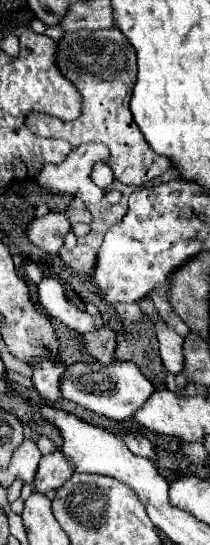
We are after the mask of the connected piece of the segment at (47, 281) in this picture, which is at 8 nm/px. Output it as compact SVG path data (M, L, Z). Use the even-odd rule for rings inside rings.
M44 276L38 284L38 304L46 310L50 318L62 322L72 330L90 332L96 328L94 318L88 312L78 310L72 302L68 302L62 284L50 276Z

